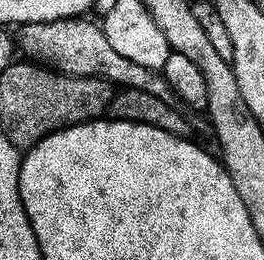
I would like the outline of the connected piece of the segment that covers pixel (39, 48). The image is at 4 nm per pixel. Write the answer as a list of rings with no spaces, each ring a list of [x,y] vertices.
[[[70,17],[67,21],[46,21],[24,25],[17,33],[17,49],[24,58],[35,63],[42,63],[52,70],[68,77],[96,77],[107,81],[112,87],[119,89],[136,89],[149,91],[149,95],[157,95],[157,99],[165,99],[165,103],[175,105],[177,98],[162,72],[140,67],[137,63],[129,63],[125,55],[120,55],[109,43],[102,24],[94,20]]]

